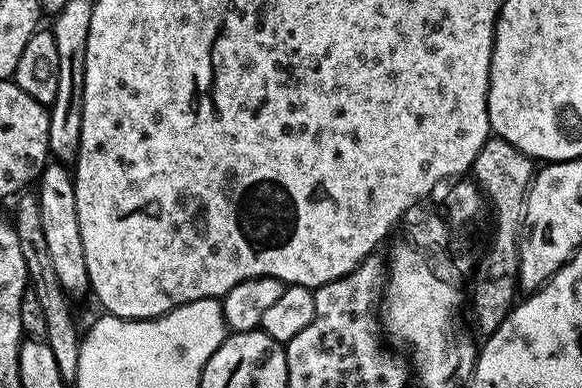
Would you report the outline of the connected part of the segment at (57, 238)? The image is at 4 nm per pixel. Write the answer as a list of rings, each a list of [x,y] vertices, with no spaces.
[[[50,163],[41,172],[36,189],[39,215],[43,222],[43,232],[51,255],[51,264],[55,267],[55,276],[70,298],[76,299],[84,293],[88,294],[90,288],[87,255],[83,255],[83,235],[79,235],[79,215],[75,203],[73,173],[60,163]]]

